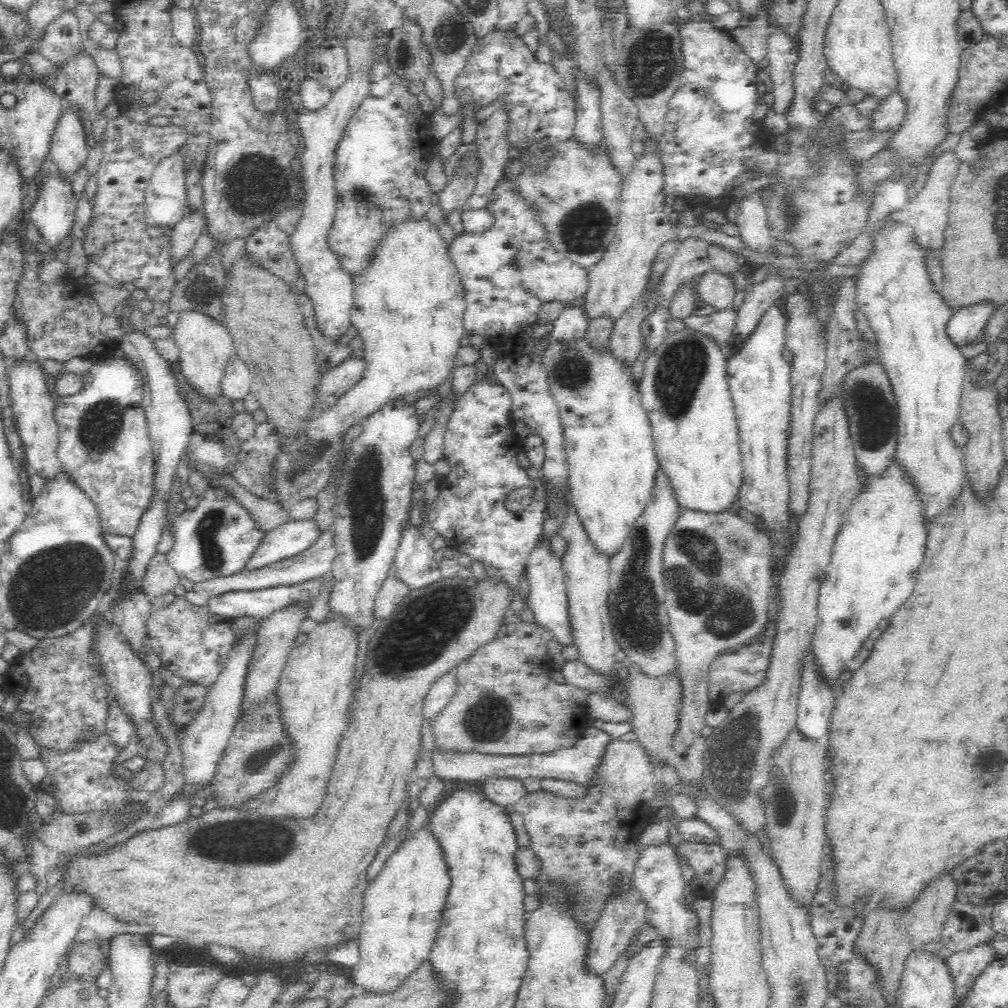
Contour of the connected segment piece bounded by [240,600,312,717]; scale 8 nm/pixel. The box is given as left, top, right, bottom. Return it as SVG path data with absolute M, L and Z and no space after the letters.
M307 600L292 602L276 612L270 613L261 621L258 632L258 640L247 675L246 686L244 686L244 700L242 700L242 711L240 717L260 699L263 699L270 691L277 688L282 672L286 667L290 651L293 649L294 640L300 634L302 622L308 618L308 612L312 610L311 604Z

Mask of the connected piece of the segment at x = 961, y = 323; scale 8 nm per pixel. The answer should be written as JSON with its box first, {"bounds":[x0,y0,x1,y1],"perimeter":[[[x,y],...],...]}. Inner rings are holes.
{"bounds":[947,299,998,346],"perimeter":[[[992,299],[962,305],[956,309],[954,316],[948,322],[947,331],[950,339],[958,346],[978,342],[985,325],[998,307],[996,301]]]}

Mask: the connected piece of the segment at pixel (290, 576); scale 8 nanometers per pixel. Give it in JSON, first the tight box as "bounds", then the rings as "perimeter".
{"bounds":[184,532,336,606],"perimeter":[[[323,532],[322,537],[308,549],[295,556],[278,560],[262,566],[262,568],[254,568],[254,570],[242,570],[231,576],[218,576],[204,582],[197,582],[194,590],[188,590],[184,595],[191,604],[204,606],[212,596],[220,595],[228,592],[252,591],[275,588],[276,586],[298,585],[311,579],[322,578],[324,574],[329,574],[332,568],[332,562],[336,556],[336,549],[332,544],[332,536],[330,532]]]}

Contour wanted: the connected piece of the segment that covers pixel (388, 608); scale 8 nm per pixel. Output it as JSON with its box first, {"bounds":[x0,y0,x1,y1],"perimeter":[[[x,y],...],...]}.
{"bounds":[371,576,410,619],"perimeter":[[[396,576],[386,577],[382,581],[382,586],[380,586],[376,598],[374,598],[371,617],[374,619],[388,618],[410,592],[410,589],[403,582],[400,582]]]}

